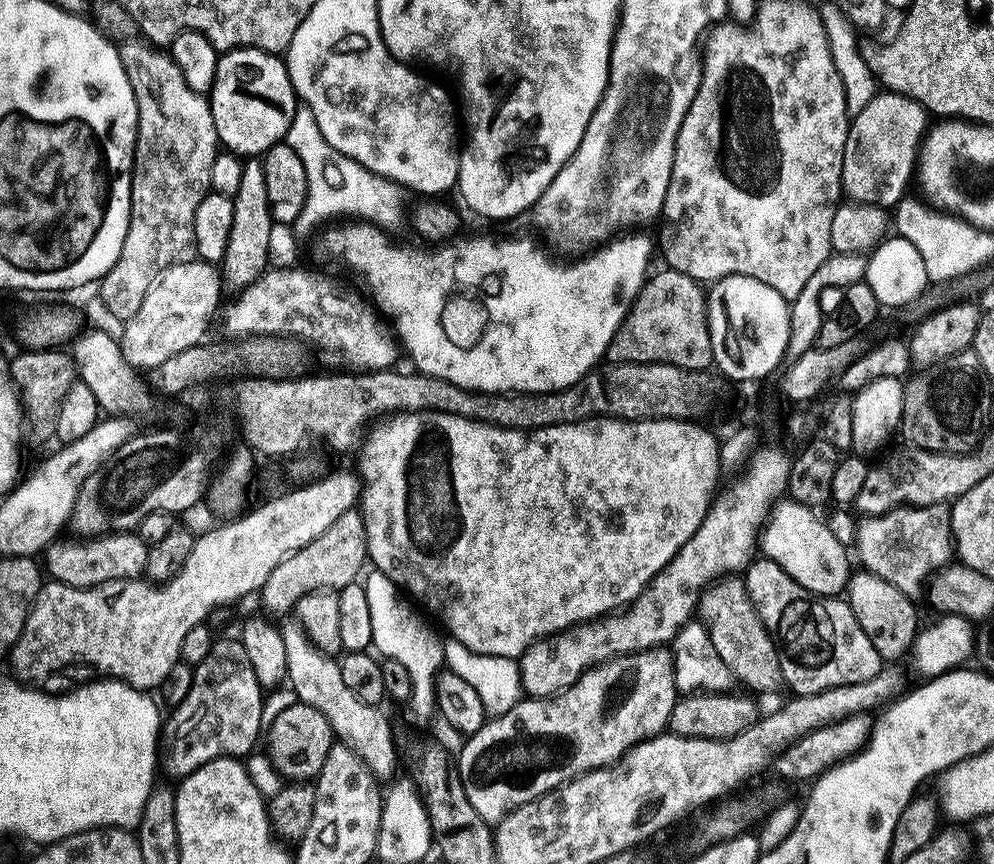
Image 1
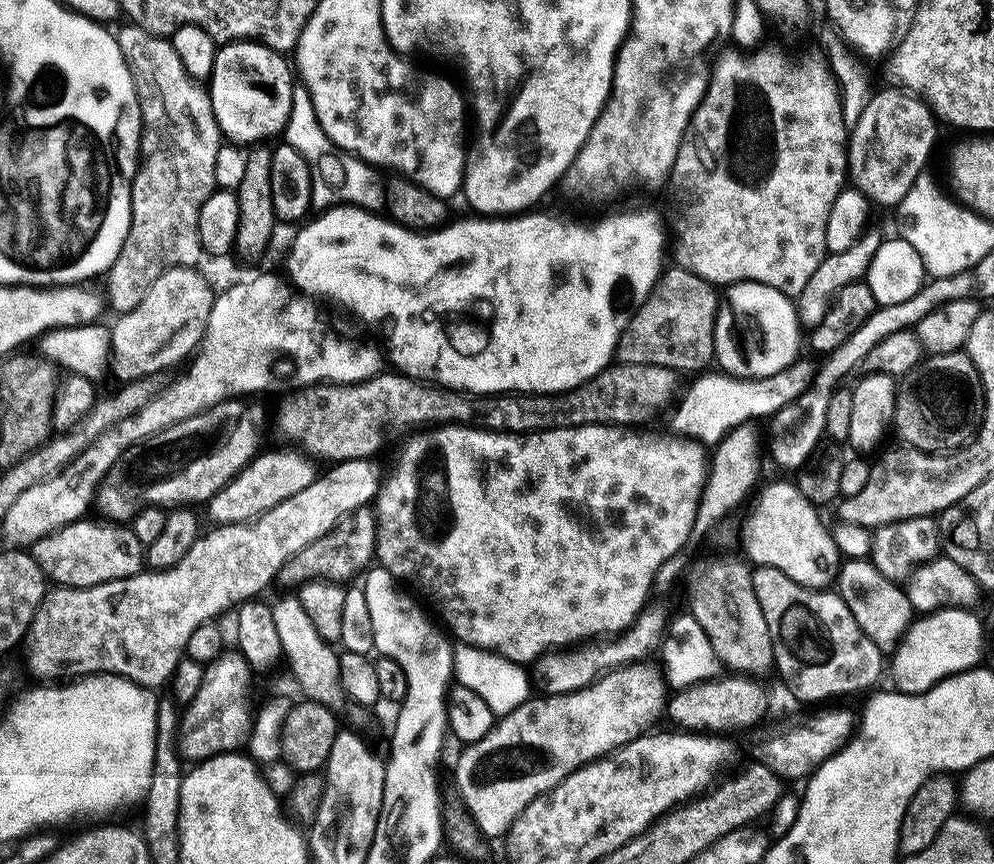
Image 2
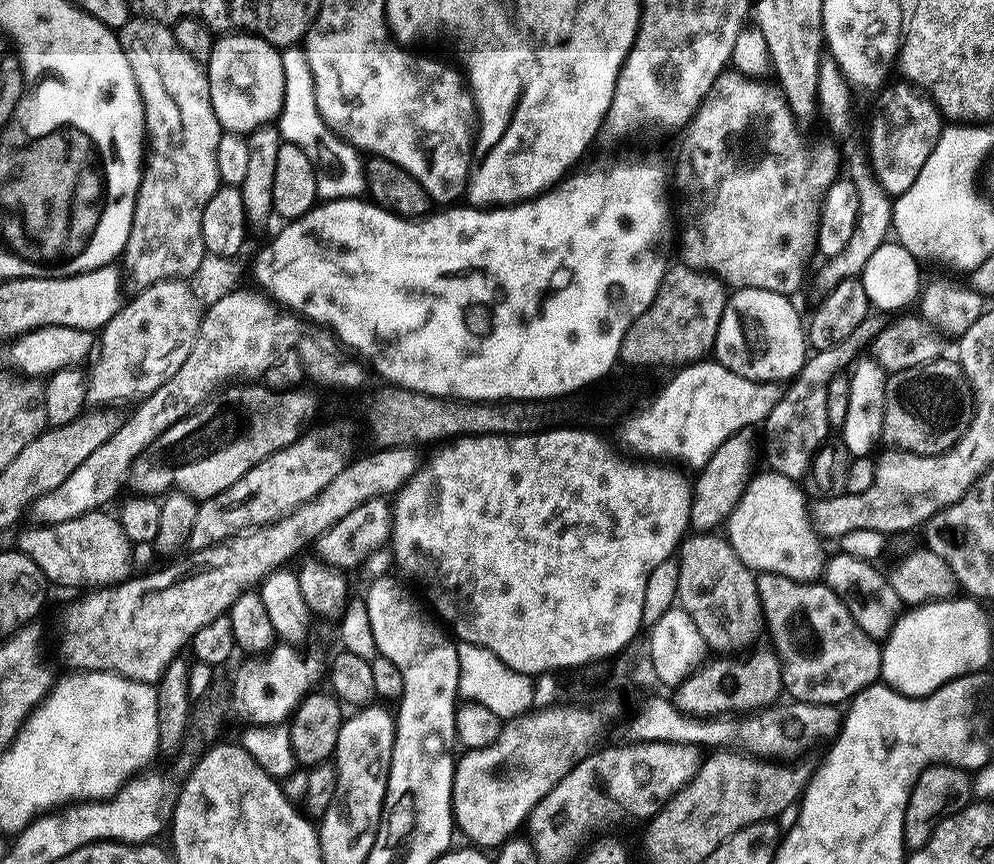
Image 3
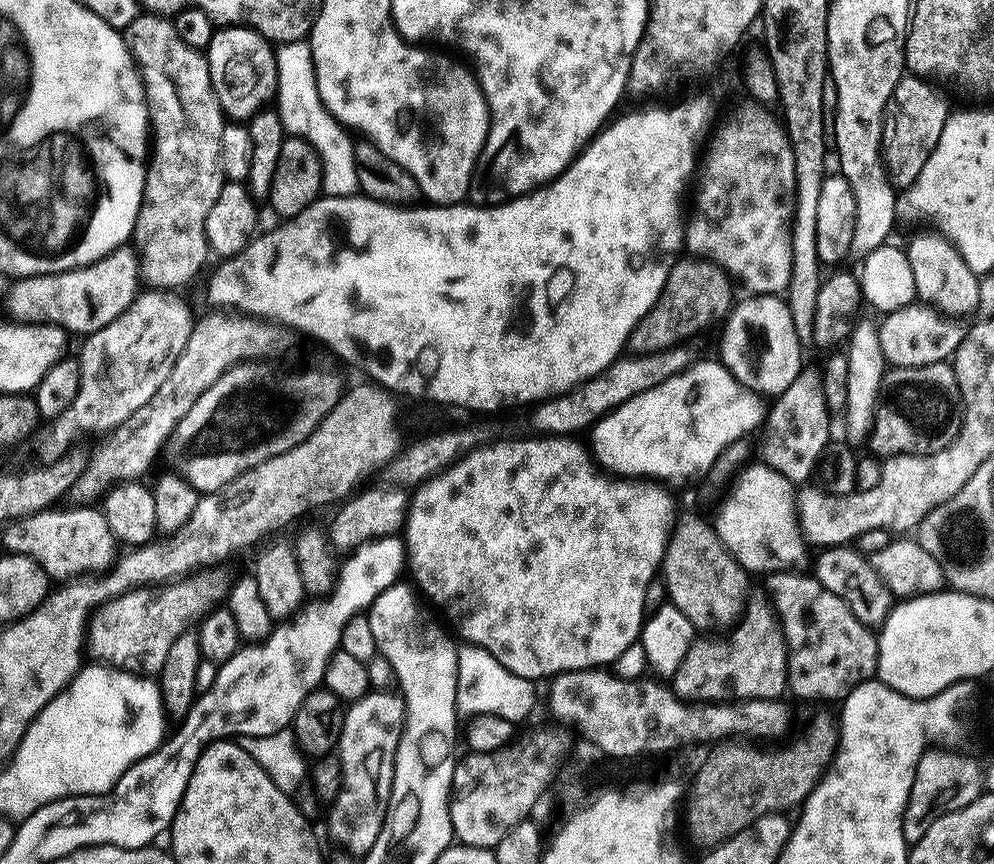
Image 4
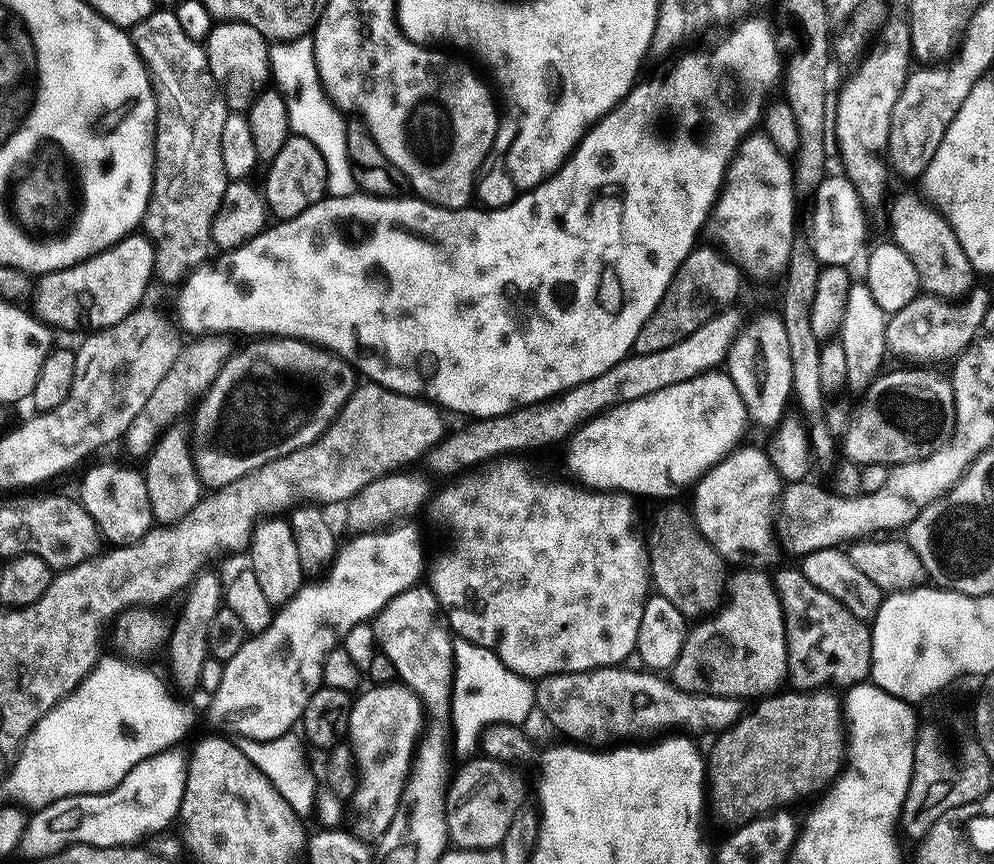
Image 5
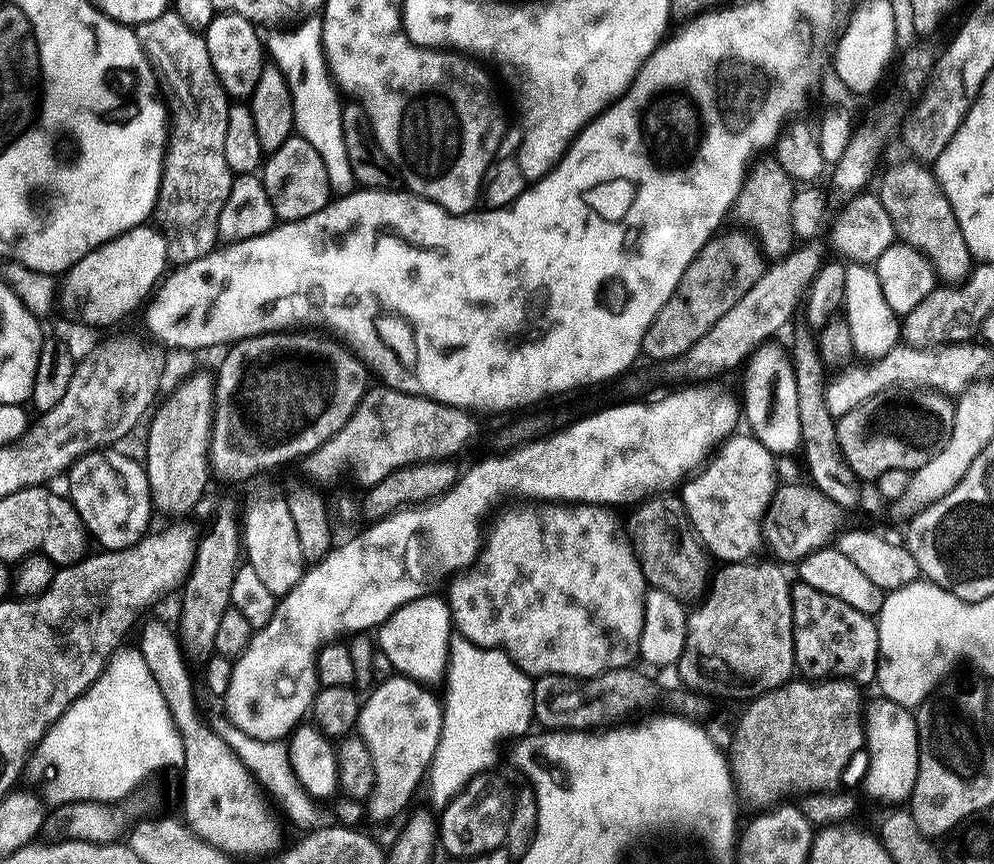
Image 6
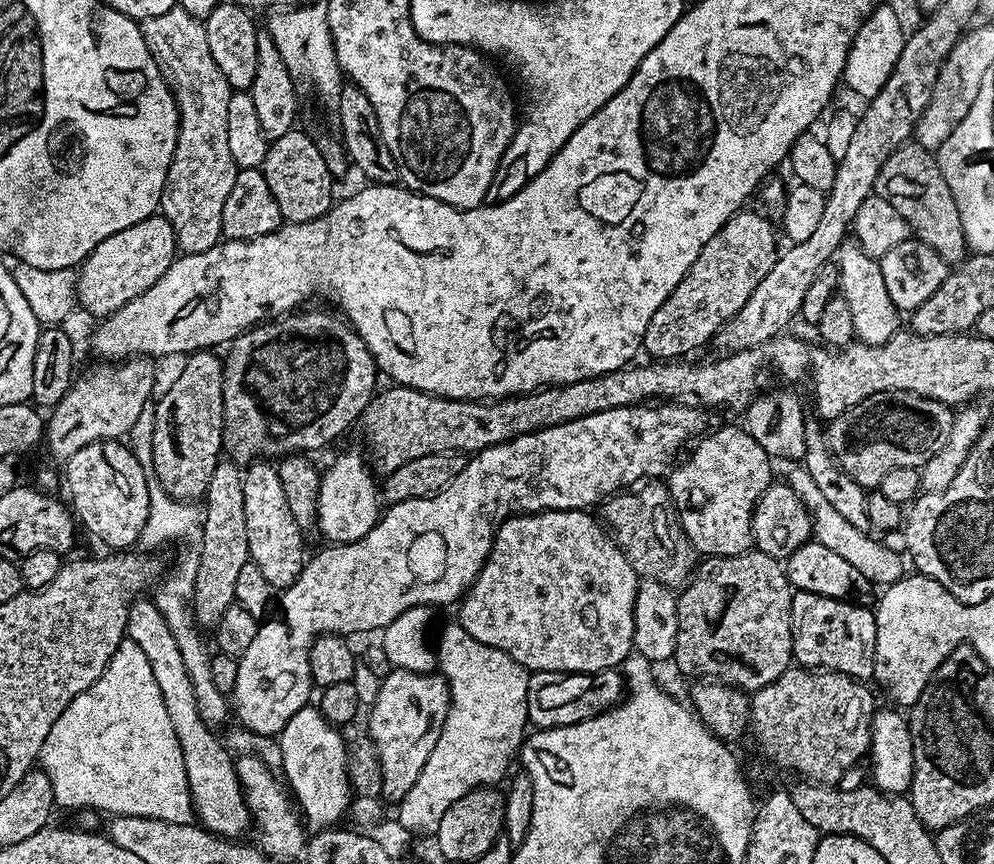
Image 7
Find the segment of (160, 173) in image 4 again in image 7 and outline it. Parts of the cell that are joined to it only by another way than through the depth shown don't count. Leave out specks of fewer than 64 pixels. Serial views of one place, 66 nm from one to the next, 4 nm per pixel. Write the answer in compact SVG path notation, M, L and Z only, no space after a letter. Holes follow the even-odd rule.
M178 6L166 14L158 14L154 18L140 24L140 33L144 35L146 46L163 74L164 81L176 99L176 109L180 115L180 125L176 135L176 145L168 173L162 186L159 215L164 216L176 235L177 249L183 255L202 254L210 250L222 240L222 206L226 206L226 197L234 186L237 174L234 158L230 158L230 145L226 131L226 117L228 117L230 98L233 89L226 82L226 74L218 70L218 62L214 62L214 54L210 54L210 42L206 38L204 24L195 20L186 10Z

